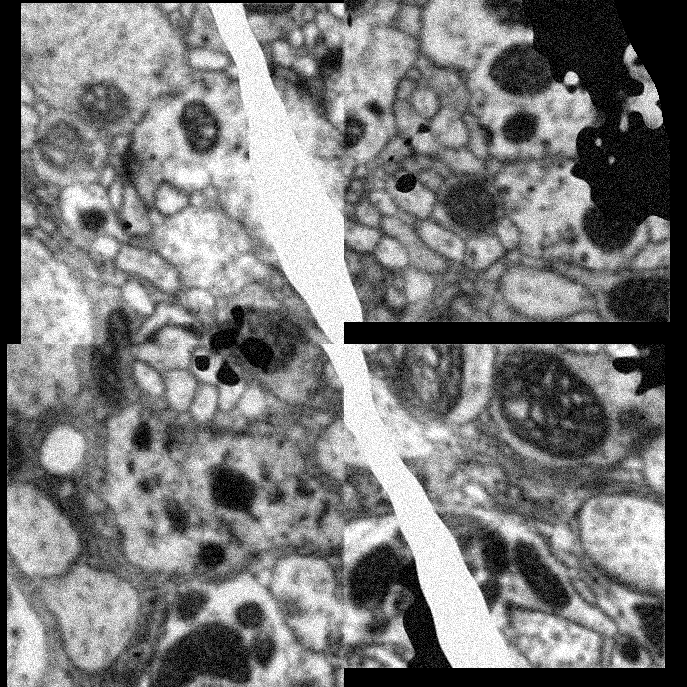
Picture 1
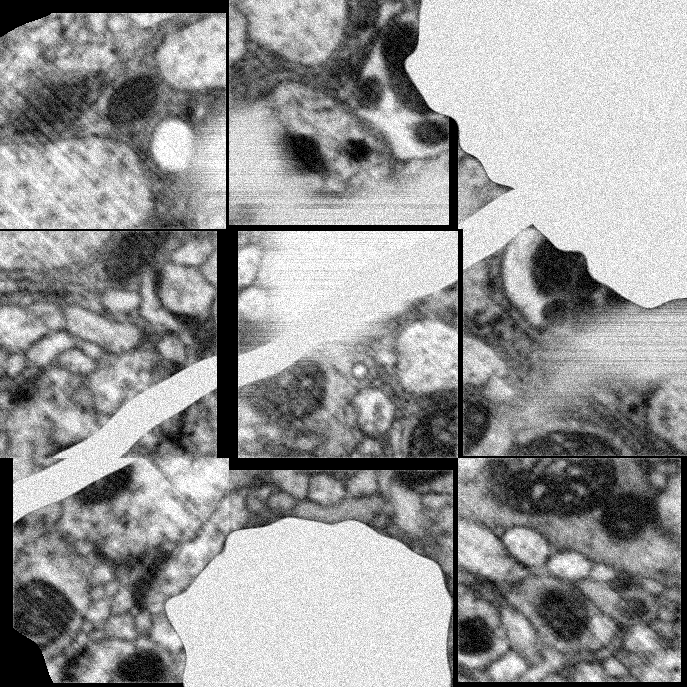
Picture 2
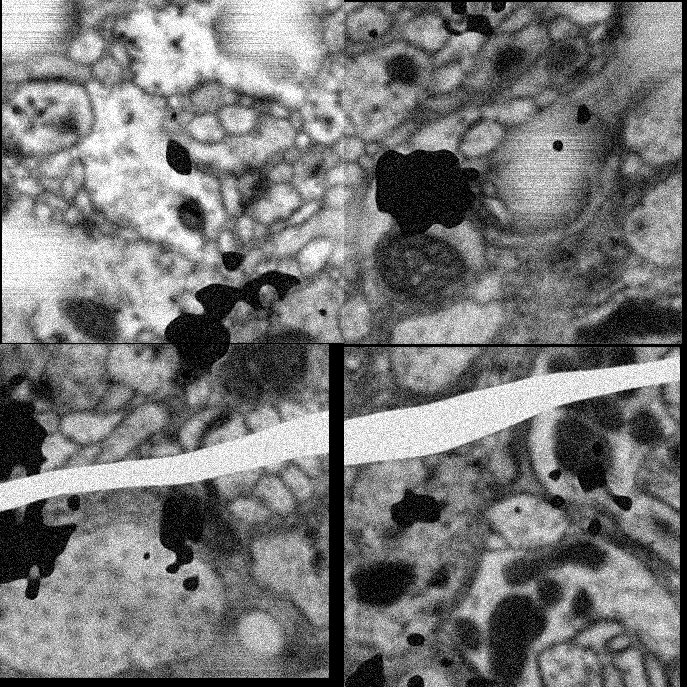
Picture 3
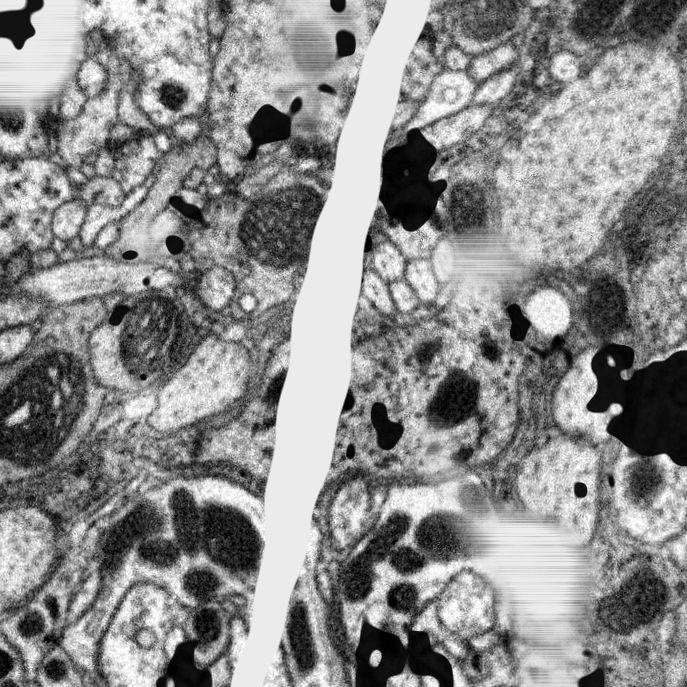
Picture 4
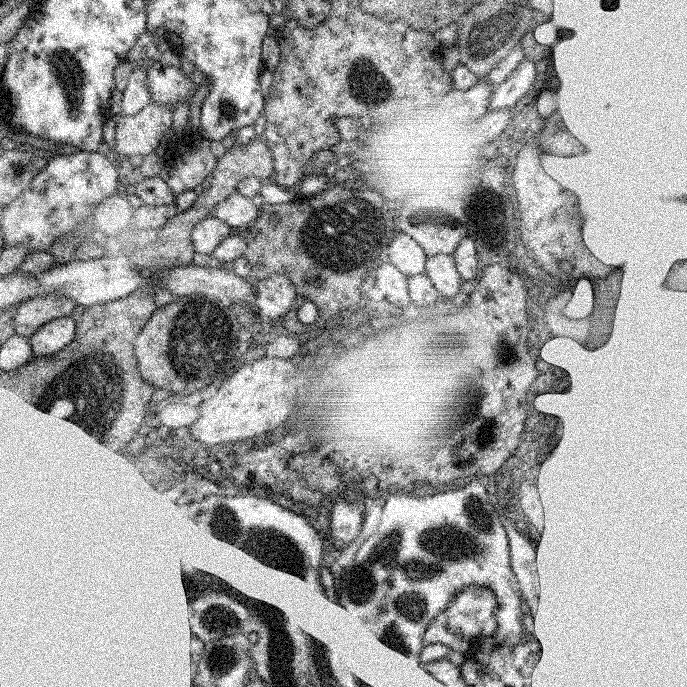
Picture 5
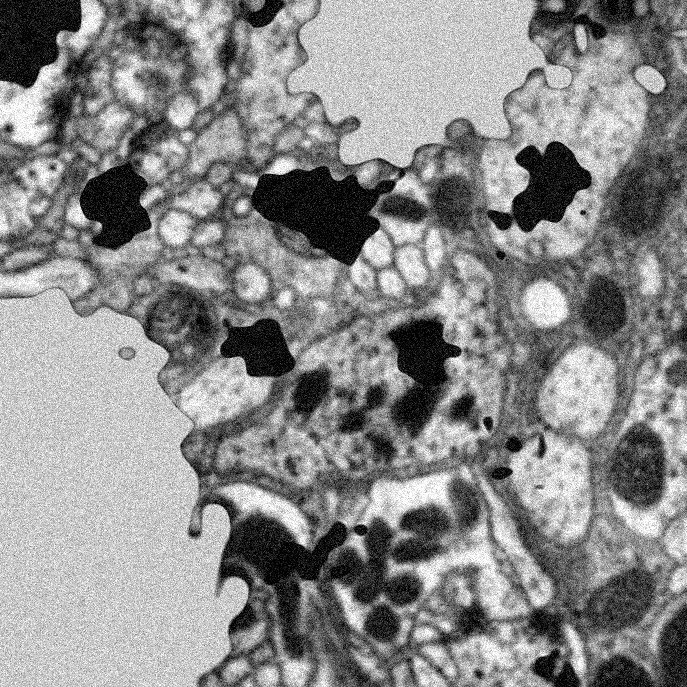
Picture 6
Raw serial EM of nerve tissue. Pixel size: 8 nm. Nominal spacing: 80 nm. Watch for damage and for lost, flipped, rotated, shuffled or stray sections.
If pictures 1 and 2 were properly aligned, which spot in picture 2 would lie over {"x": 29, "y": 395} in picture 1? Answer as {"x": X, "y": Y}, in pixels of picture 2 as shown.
{"x": 114, "y": 166}

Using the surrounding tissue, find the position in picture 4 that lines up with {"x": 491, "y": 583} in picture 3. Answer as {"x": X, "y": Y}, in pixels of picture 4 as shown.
{"x": 419, "y": 499}

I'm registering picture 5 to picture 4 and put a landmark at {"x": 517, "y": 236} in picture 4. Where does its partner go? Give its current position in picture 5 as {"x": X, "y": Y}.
{"x": 542, "y": 237}

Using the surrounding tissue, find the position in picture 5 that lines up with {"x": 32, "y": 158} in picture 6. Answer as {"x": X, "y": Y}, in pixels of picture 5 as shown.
{"x": 67, "y": 153}

